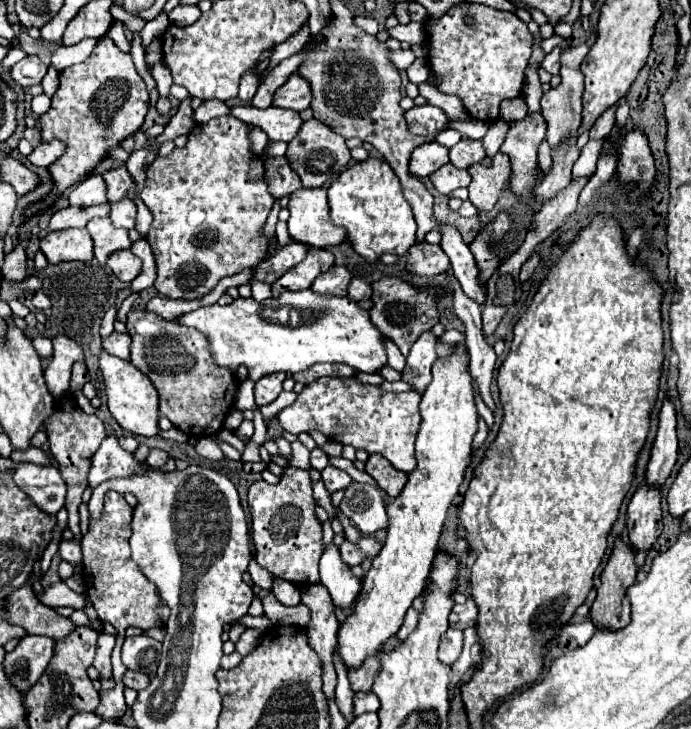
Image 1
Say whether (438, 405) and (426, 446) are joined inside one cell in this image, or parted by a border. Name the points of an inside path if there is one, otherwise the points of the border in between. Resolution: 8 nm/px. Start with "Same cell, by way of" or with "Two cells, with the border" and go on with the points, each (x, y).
Same cell, by way of (432, 444)

